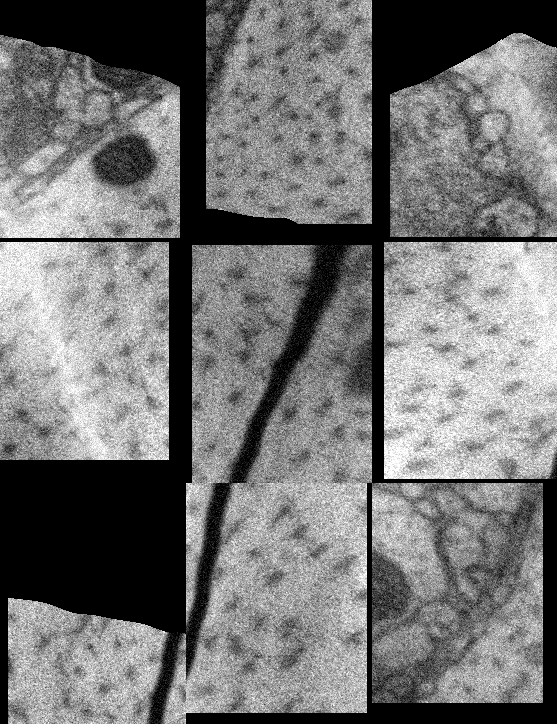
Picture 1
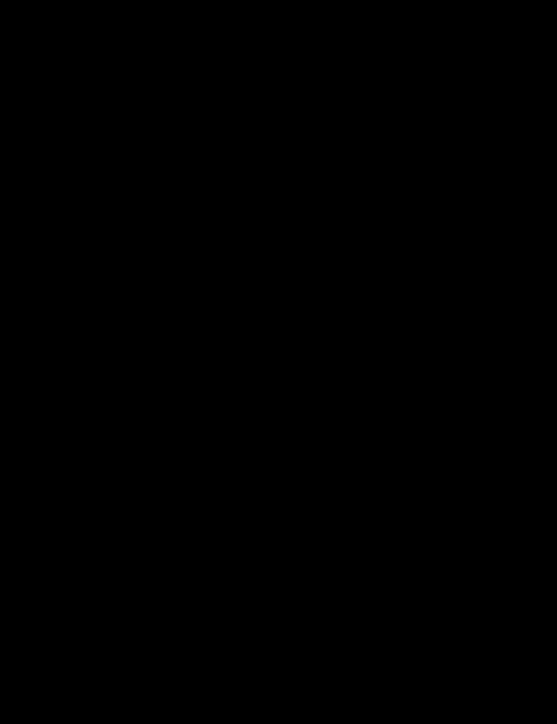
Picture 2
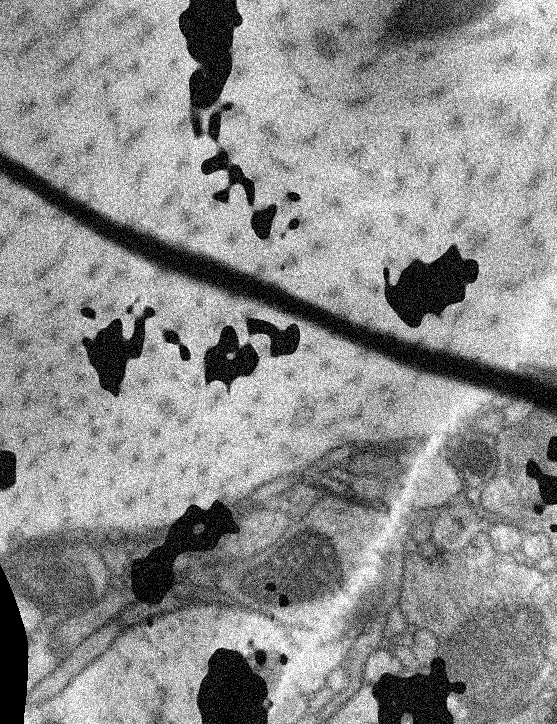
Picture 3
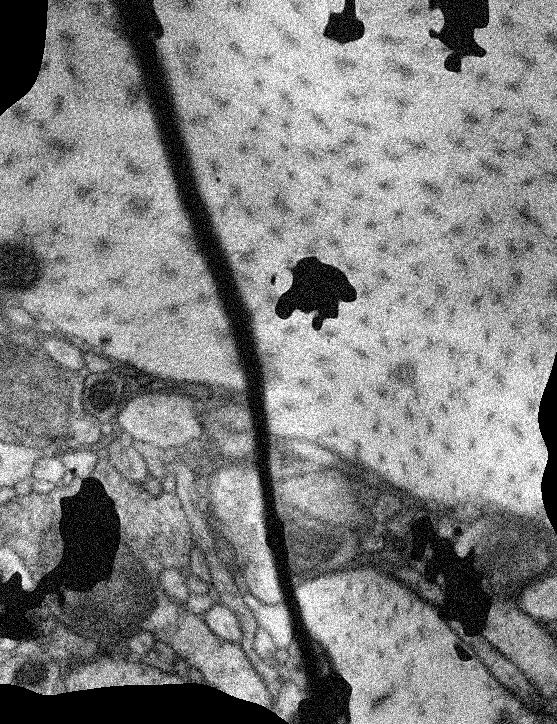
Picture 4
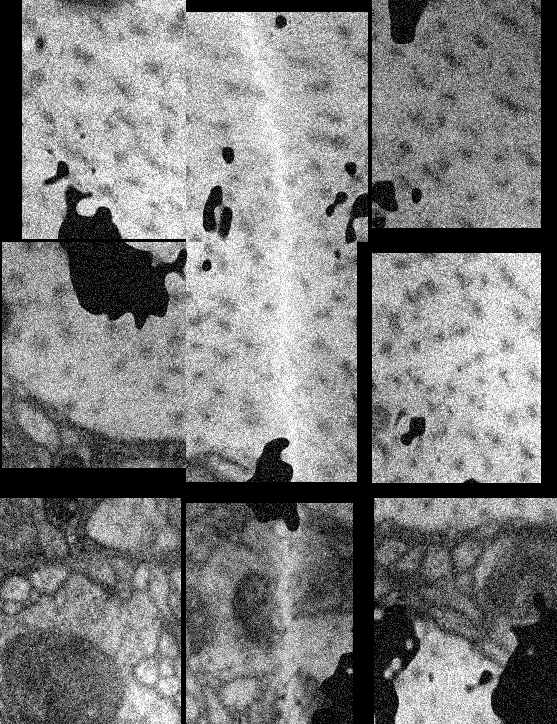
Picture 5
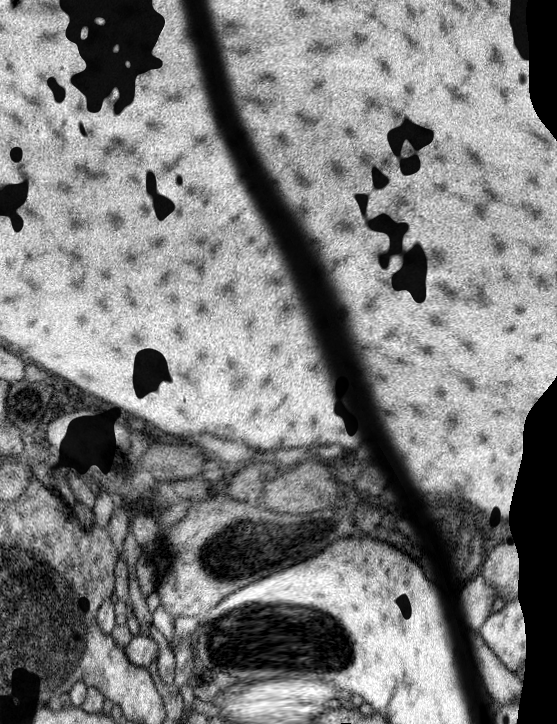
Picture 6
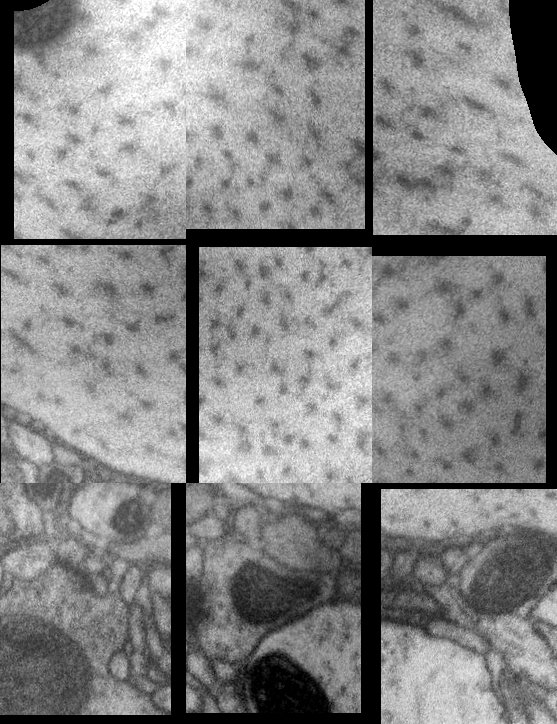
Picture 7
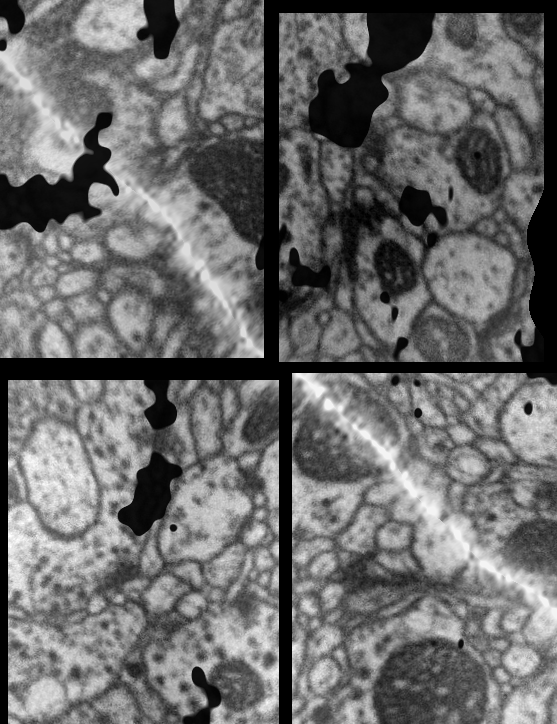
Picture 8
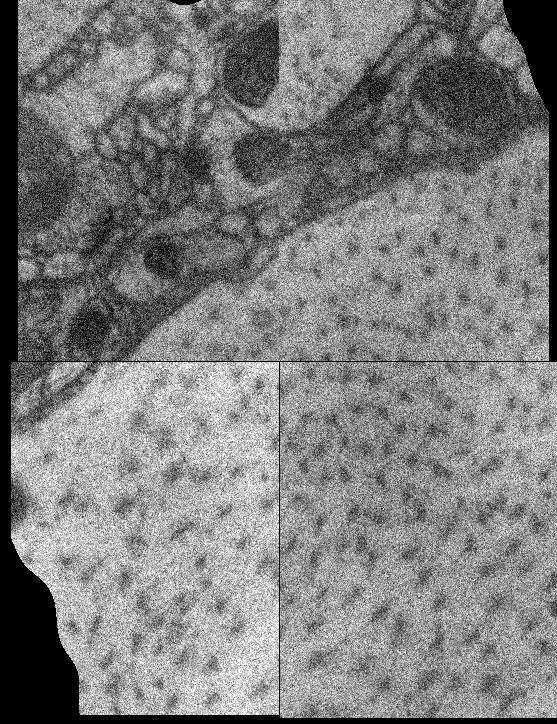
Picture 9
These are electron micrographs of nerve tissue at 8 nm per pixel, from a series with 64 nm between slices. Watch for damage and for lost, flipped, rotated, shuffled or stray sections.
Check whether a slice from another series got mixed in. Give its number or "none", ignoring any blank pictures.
8

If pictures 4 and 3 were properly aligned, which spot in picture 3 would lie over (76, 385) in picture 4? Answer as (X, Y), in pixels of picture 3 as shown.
(501, 447)

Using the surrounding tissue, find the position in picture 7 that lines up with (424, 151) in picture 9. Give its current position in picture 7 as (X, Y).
(464, 547)

